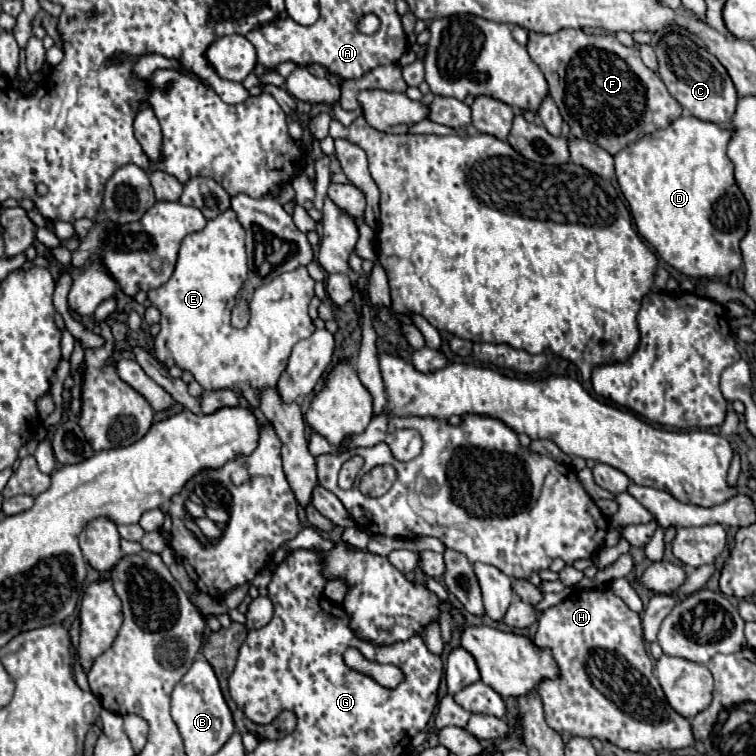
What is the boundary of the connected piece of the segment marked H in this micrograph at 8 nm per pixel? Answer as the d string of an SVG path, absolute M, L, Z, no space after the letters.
M581 588L571 592L563 602L547 608L539 618L535 644L541 648L551 648L561 670L557 680L545 680L537 688L543 700L545 720L553 730L583 738L609 740L621 750L641 754L649 754L653 750L675 752L695 746L691 722L669 706L653 674L653 662L643 644L639 614L629 610L629 606L611 588Z

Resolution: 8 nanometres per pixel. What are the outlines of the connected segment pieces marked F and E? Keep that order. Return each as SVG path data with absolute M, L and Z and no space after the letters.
M569 28L569 30L561 30L561 32L557 32L557 34L547 34L547 36L545 36L545 34L533 34L533 32L529 32L529 44L527 44L527 50L529 50L531 60L541 68L541 72L543 72L547 84L549 84L549 94L551 94L551 98L555 100L555 104L557 104L557 108L559 108L563 120L565 120L565 122L569 124L569 128L571 128L571 136L589 140L589 142L601 146L603 150L607 150L611 156L615 156L621 148L631 146L639 136L649 134L649 132L655 132L655 130L659 130L659 128L667 128L673 120L677 120L677 118L683 114L681 104L677 104L677 100L669 94L669 90L665 88L663 80L661 80L651 68L647 68L647 66L641 62L639 50L637 50L635 46L633 46L633 48L623 46L623 44L615 38L615 34L585 34L583 30L571 30L571 28Z
M233 210L221 212L221 216L211 218L201 232L187 236L181 242L179 258L173 276L167 284L149 290L149 302L161 312L161 332L155 336L155 356L167 368L179 366L195 376L195 380L203 386L203 390L221 390L229 388L241 394L251 408L259 406L257 392L265 386L275 386L281 372L287 368L287 360L291 356L293 346L309 338L315 332L315 326L307 314L309 302L315 296L315 280L309 276L307 268L297 268L293 272L285 272L271 280L269 284L257 288L249 302L251 320L245 328L231 326L231 310L235 306L235 298L247 280L247 256L245 256L245 230L241 228L237 214Z

